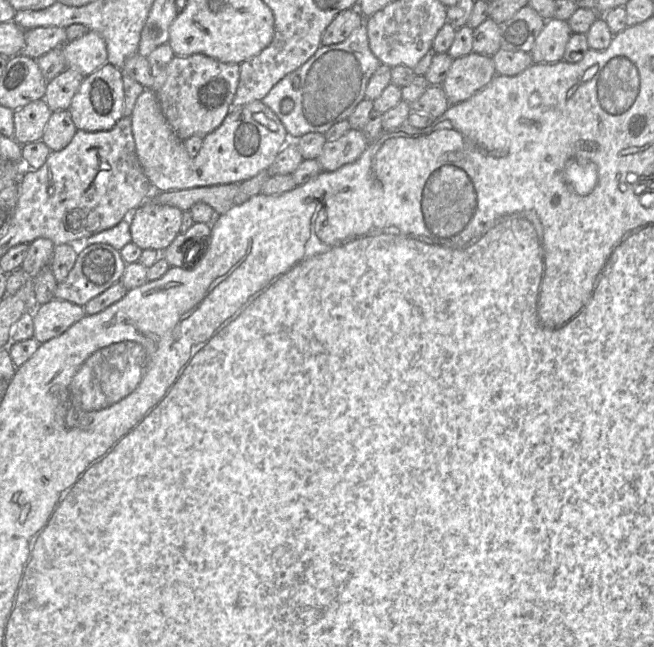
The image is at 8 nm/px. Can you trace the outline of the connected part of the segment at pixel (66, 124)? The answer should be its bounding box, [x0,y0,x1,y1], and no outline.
[42,110,77,152]

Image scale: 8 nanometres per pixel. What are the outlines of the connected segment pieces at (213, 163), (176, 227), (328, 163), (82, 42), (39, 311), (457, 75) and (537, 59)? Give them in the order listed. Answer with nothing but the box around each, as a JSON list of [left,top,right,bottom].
[[131,89,291,192],[131,198,182,252],[315,129,369,171],[60,31,108,77],[31,298,86,344],[441,52,495,105],[529,18,572,63]]

